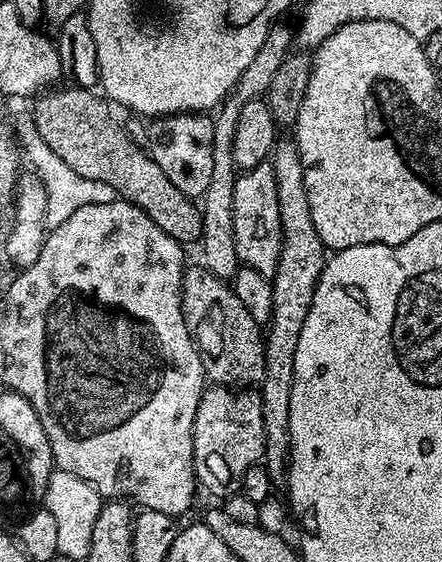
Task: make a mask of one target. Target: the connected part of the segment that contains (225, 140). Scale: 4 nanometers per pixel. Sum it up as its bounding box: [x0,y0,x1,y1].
[200,23,292,279]

